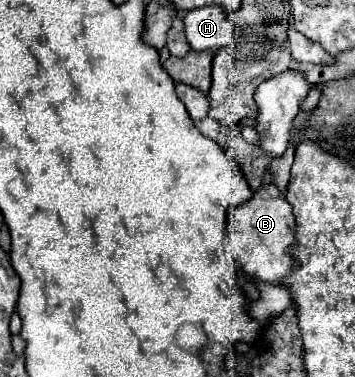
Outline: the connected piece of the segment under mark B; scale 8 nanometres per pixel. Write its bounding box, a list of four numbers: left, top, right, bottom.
[225,184,295,284]

